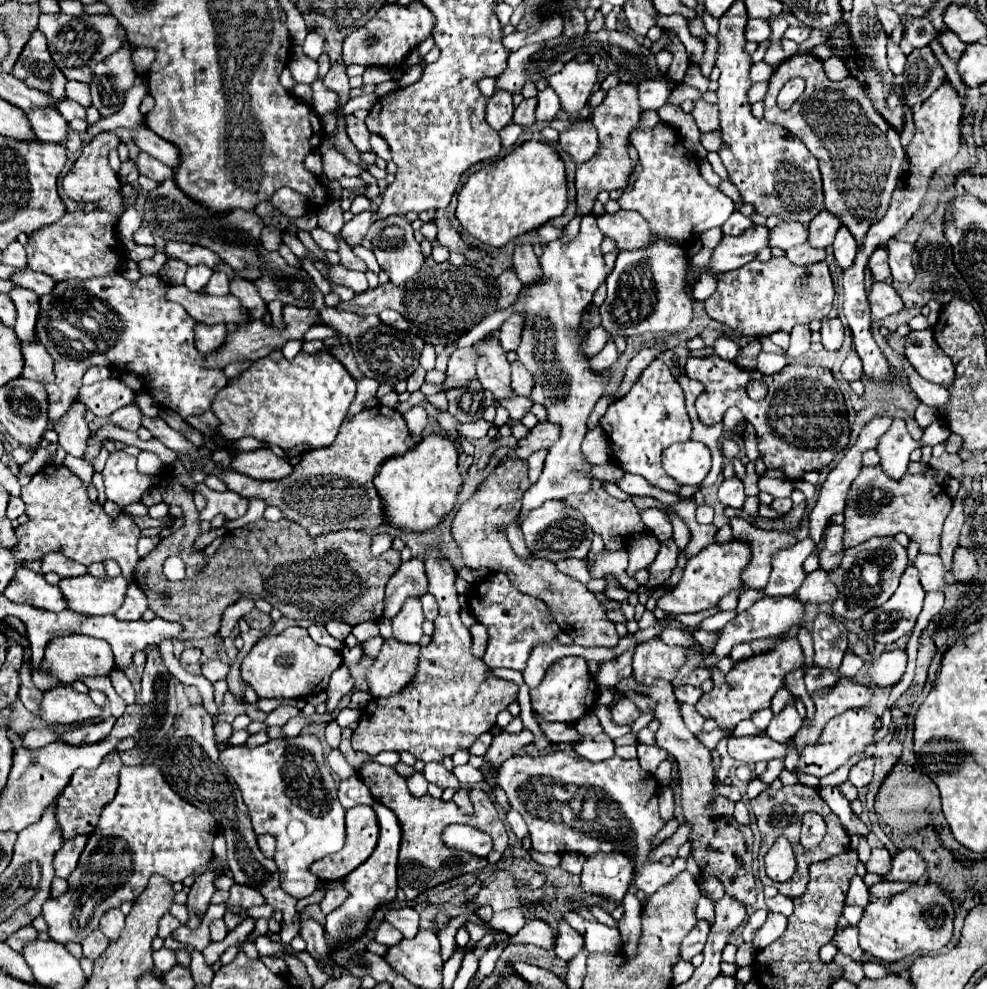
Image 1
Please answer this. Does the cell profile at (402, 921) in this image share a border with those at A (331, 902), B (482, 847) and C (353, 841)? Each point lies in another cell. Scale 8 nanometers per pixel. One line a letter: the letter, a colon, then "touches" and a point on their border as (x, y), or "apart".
A: apart
B: apart
C: apart

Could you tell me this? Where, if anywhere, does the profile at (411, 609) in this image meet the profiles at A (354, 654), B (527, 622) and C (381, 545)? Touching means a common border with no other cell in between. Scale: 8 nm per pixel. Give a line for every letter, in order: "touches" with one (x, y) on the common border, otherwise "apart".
A: apart
B: apart
C: apart

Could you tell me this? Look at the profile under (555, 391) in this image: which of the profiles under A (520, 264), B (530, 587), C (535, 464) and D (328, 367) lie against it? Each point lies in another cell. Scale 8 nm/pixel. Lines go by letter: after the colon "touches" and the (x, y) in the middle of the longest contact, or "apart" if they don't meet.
A: touches (540, 274)
B: touches (521, 502)
C: touches (542, 468)
D: apart

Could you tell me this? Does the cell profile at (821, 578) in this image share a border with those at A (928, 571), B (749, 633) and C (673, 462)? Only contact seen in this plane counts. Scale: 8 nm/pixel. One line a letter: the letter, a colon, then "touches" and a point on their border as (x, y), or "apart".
A: apart
B: touches (799, 600)
C: apart

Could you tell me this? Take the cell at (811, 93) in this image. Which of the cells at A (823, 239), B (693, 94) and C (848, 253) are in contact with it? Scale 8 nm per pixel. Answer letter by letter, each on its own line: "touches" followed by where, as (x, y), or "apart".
A: touches (835, 216)
B: apart
C: touches (851, 233)

